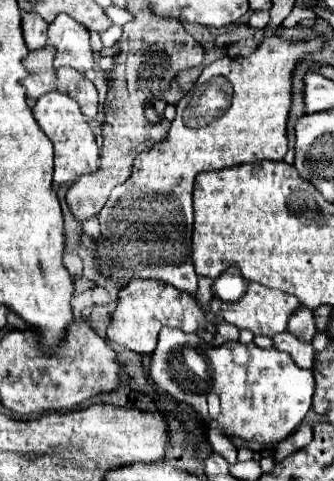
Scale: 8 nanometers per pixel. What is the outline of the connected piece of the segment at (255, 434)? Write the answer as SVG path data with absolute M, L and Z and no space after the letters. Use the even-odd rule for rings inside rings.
M181 331L161 337L157 351L151 361L151 377L157 387L167 389L173 399L191 405L207 421L207 439L215 453L234 465L237 463L236 446L229 443L229 437L239 437L245 443L277 443L289 437L311 407L315 393L315 375L311 369L297 367L287 353L277 349L261 349L253 343L243 345L237 341L211 347L199 337L189 337ZM189 355L199 355L205 369L187 361ZM167 363L167 373L165 373ZM207 393L215 393L221 399L221 413L213 419L207 413Z

